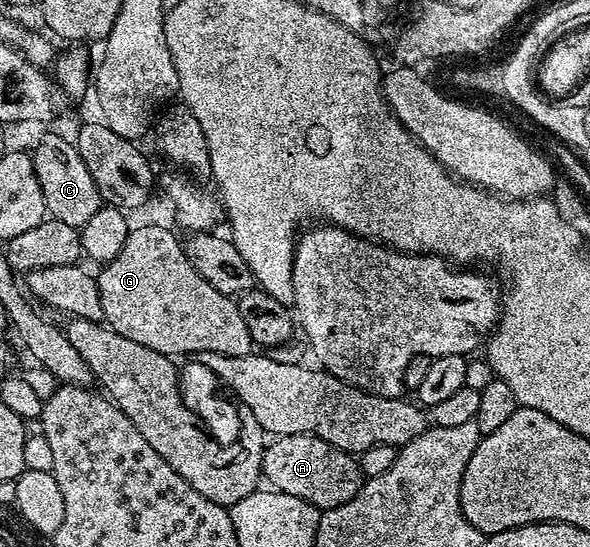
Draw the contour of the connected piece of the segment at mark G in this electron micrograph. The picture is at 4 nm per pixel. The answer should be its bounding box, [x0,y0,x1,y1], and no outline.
[96,223,251,357]

